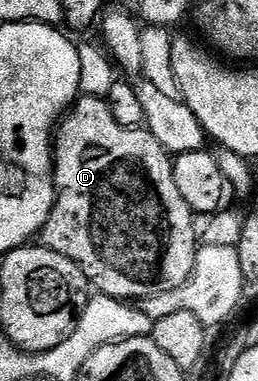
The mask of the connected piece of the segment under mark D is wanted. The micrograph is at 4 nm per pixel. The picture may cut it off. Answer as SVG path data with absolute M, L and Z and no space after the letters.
M79 95L61 117L52 140L54 153L55 198L52 214L42 227L40 240L45 247L68 258L82 271L95 293L129 301L129 296L143 298L176 290L193 273L199 242L193 218L195 212L180 195L174 177L171 153L156 142L145 127L120 126L112 118L105 99Z

